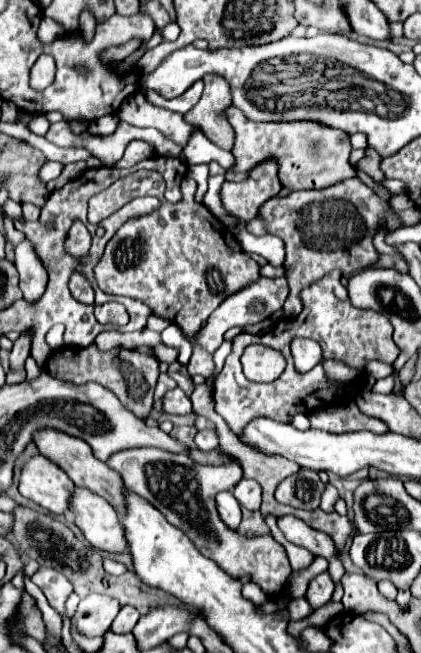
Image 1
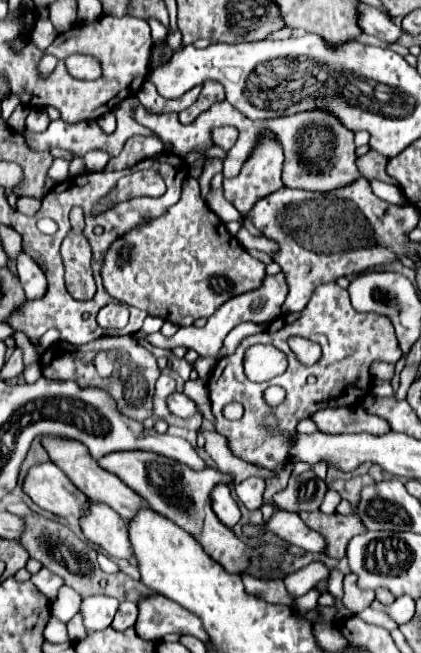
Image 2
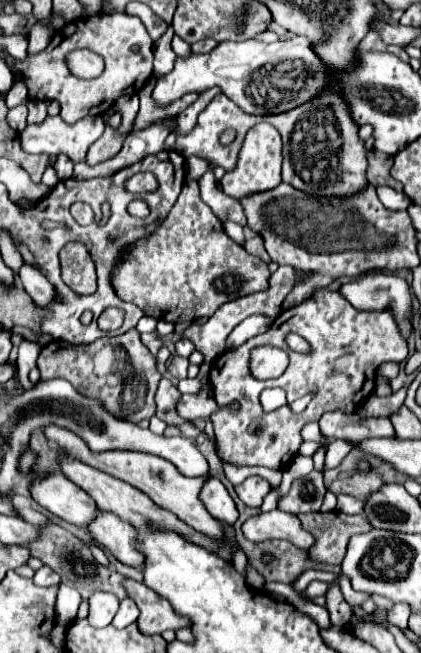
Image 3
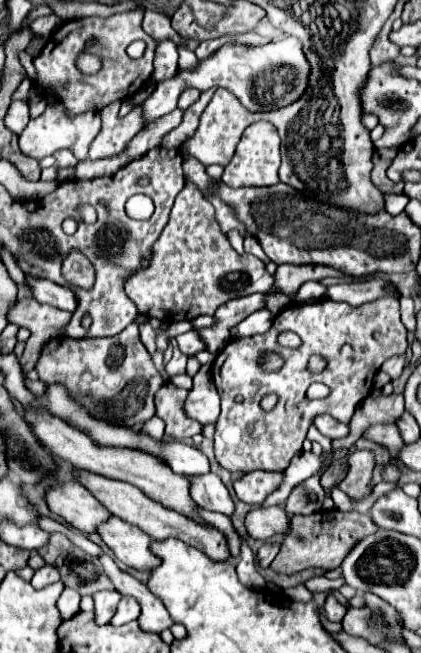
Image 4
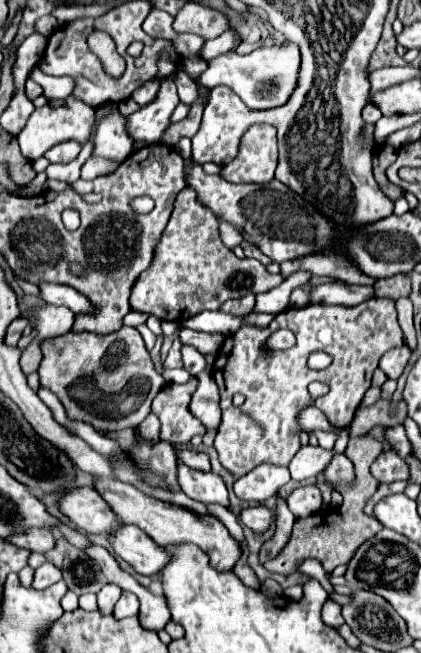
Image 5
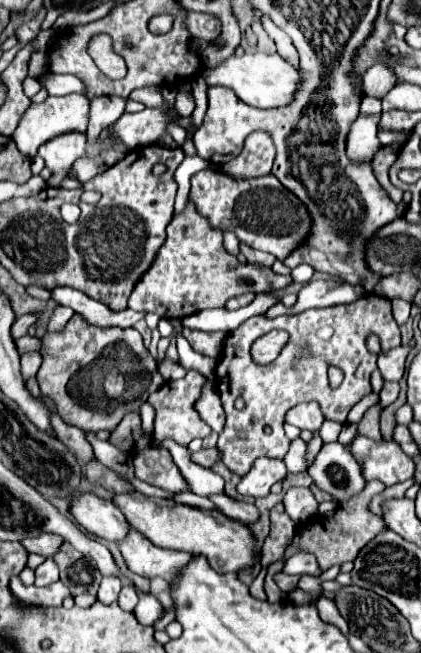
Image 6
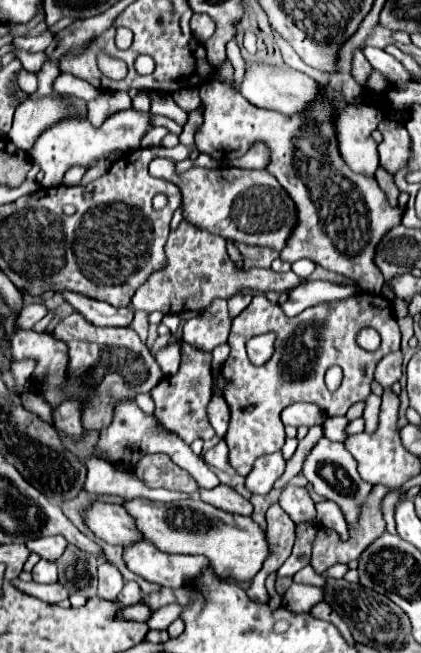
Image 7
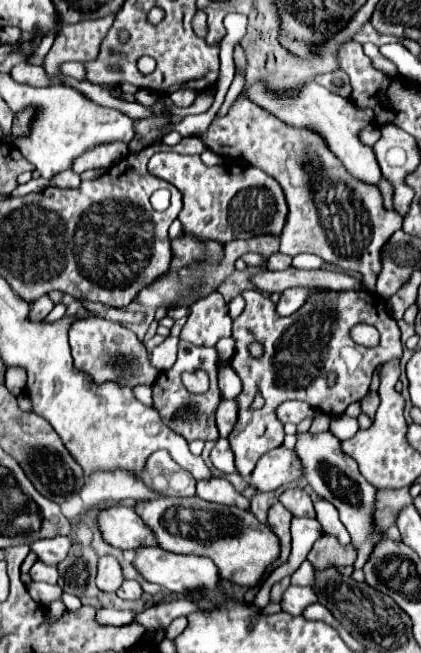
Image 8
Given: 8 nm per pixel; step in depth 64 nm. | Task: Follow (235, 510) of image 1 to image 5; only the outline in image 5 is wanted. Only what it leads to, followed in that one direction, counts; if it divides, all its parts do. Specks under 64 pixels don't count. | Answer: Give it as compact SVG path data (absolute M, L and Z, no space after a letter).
M180 464L178 480L180 480L180 488L186 492L188 498L198 502L216 502L226 508L230 506L224 480L218 474L200 472L200 470L188 468L186 464Z

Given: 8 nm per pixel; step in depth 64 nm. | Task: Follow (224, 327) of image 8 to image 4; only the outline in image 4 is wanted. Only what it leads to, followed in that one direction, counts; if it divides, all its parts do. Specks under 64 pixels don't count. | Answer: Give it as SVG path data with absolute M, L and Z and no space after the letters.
M193 329L184 334L180 334L176 340L178 340L178 348L180 348L186 356L196 354L196 352L200 352L200 350L206 350L206 344L204 344L202 336Z

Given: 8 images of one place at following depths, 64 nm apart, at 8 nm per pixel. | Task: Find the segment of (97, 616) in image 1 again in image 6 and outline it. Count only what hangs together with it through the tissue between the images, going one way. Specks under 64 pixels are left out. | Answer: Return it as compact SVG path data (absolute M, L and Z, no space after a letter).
M104 576L102 584L100 584L100 590L98 590L98 600L104 602L104 604L116 602L116 598L120 594L120 588L122 588L122 580L118 576Z

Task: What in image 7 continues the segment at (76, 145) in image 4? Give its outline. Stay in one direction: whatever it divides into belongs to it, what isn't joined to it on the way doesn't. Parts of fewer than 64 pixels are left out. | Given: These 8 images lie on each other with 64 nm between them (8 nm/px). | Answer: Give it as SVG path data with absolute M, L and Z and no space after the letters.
M40 98L40 100L26 100L16 108L14 124L8 132L8 140L16 144L20 150L32 148L36 136L56 120L62 120L70 114L86 114L86 102L80 98Z

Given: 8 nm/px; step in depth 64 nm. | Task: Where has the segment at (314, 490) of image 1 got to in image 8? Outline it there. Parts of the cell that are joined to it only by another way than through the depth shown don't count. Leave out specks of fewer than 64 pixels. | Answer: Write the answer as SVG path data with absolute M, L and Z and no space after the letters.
M288 488L282 492L280 502L294 514L294 516L306 516L306 518L314 518L314 506L312 506L312 498L306 490L302 488Z

